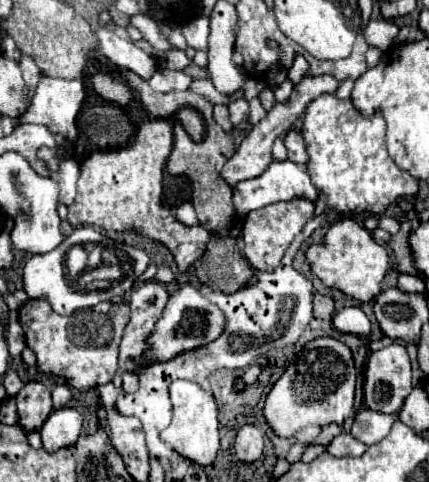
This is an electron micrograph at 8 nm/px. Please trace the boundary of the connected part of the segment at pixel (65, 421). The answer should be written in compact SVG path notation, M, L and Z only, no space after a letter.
M70 407L56 409L40 429L42 445L48 453L54 453L62 447L70 447L78 441L80 429L82 429L82 417L76 409Z

